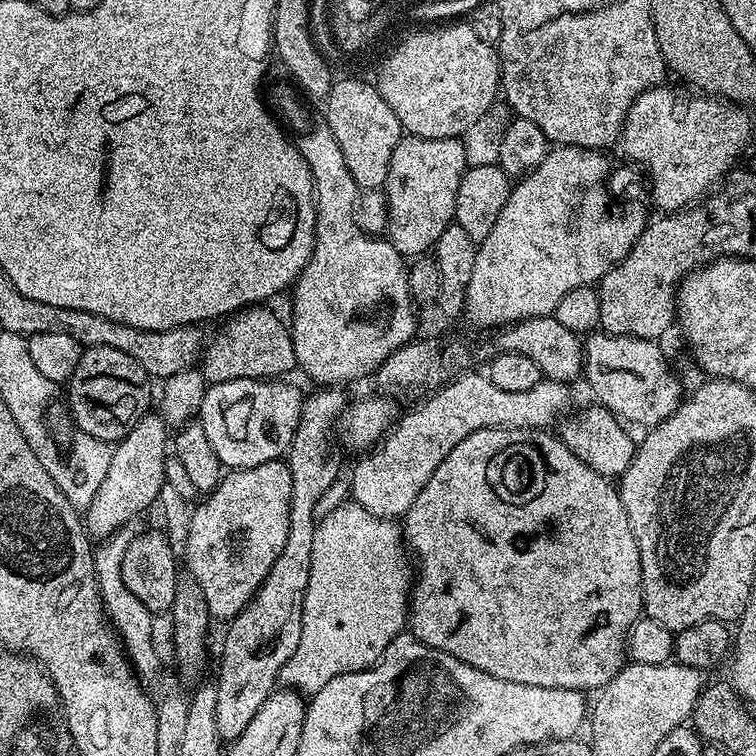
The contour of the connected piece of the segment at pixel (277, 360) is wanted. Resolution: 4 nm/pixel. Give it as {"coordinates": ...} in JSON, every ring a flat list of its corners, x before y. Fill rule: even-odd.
{"coordinates":[[253,306,251,308,245,308,227,317,225,324,228,325,226,325,225,328,213,338,213,340,211,337,210,343,204,349,204,355,202,357,202,371,204,374,204,379,208,381,209,385,230,382,231,380,237,380,238,378,254,378,255,380,274,380,277,378,284,378,289,375,287,372,290,371,291,368,295,369,297,367,294,346,292,345,292,333,290,331,289,325,285,323,285,321,283,324,283,322,280,321,270,309,268,309,268,306]]}

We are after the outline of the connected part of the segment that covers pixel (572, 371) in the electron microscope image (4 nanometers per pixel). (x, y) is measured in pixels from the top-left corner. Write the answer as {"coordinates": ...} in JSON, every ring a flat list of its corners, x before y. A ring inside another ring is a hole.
{"coordinates":[[554,314,526,318,519,320,517,324,505,324,503,328,493,331,491,336,492,341,480,348,484,358,491,358,497,352,526,354,526,358,532,359,537,364,543,379,557,380,560,384,572,382,575,376,579,377,584,371,584,345,581,337,566,330,566,326,562,326,562,322,558,322]]}

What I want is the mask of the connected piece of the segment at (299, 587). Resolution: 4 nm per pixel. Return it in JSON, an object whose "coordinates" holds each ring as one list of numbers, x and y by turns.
{"coordinates":[[320,386,315,390,317,392,304,396,300,421,286,453,292,479,290,534,286,534,286,546,282,546,282,554,278,554,270,574,266,574,266,582,251,602,238,615,231,617,229,624,232,625,224,636,220,678,214,682,218,694,216,725,224,742,236,740,242,730,250,726,250,718,258,714,262,702,266,702,277,687,282,666,290,662,294,650,298,650,298,642,302,642,302,606,306,586,310,586,310,554,314,550,314,530,318,523,316,507,340,476,342,448,334,429,346,407,346,399,339,387]]}

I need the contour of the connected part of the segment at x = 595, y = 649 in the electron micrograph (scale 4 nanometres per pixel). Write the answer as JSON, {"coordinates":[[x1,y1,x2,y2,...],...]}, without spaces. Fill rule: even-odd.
{"coordinates":[[483,428,462,438,462,442,458,442,458,446,446,454,438,470,430,474,426,486,422,486,418,498,414,498,410,510,404,513,402,531,418,565,408,601,407,627,411,635,418,637,426,646,442,650,466,662,466,666,474,666,506,682,522,682,526,686,561,688,585,694,591,693,591,688,604,689,624,667,628,632,644,610,638,542,630,530,617,485,609,477,586,466,578,454,562,443,559,435,534,428]]}

